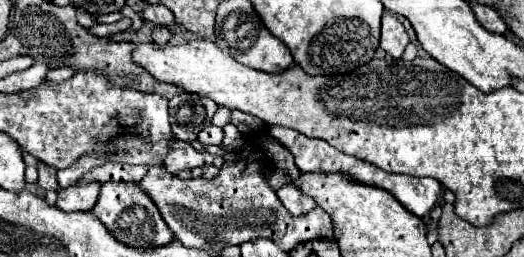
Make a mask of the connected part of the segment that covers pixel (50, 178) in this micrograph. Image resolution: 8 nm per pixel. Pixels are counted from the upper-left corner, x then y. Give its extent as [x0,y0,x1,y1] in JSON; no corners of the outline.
[37,162,59,192]

